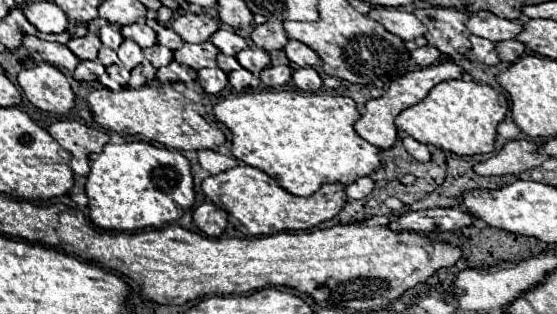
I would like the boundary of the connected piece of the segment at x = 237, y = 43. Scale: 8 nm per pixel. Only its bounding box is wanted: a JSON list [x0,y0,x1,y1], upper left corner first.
[210,28,248,56]

